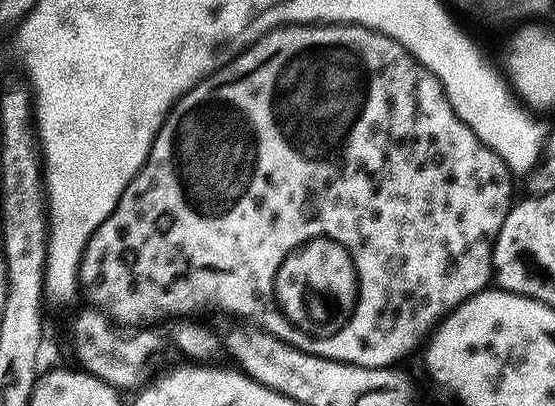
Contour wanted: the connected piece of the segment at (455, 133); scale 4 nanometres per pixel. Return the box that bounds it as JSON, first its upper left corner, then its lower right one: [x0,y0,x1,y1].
[78,24,514,370]

